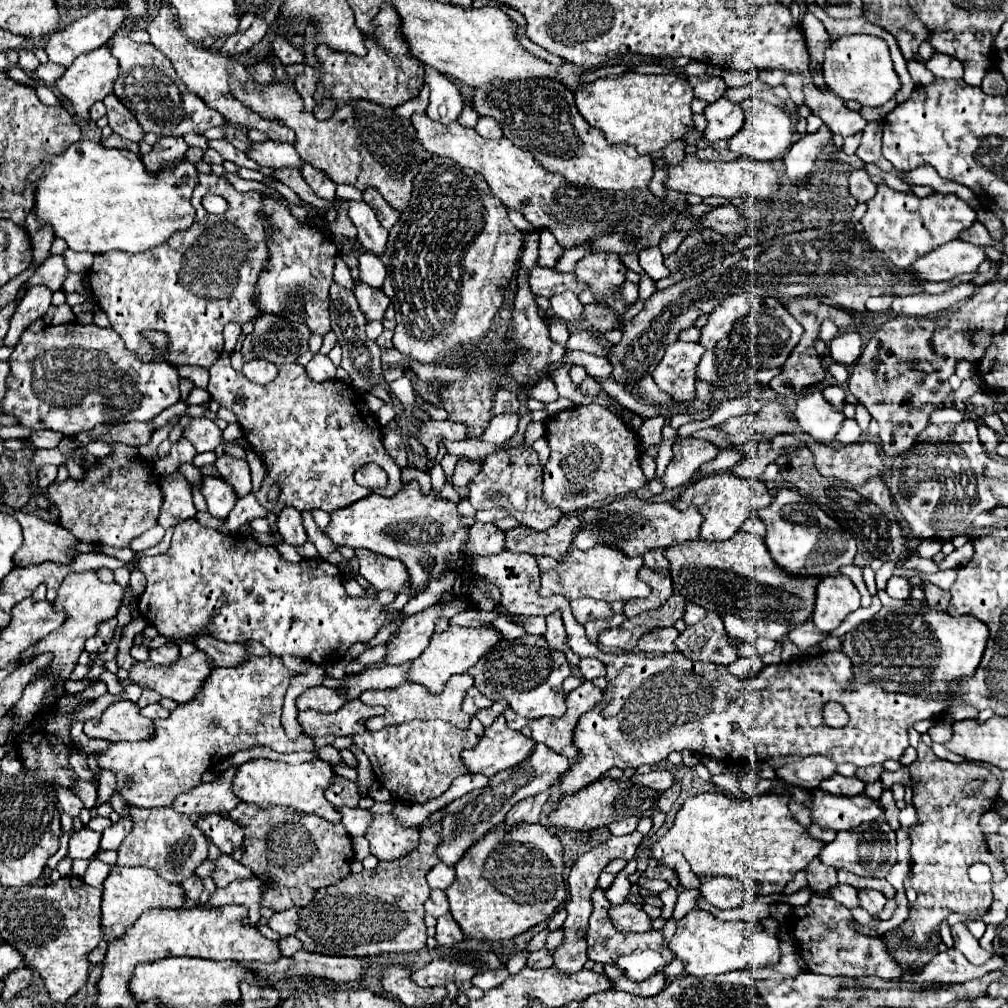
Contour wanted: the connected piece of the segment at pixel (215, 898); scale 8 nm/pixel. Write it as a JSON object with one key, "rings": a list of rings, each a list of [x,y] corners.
{"rings":[[[253,876],[249,880],[235,880],[227,888],[217,888],[211,894],[209,904],[213,908],[223,908],[231,904],[247,906],[247,916],[243,918],[245,924],[257,924],[259,922],[259,896],[263,890],[263,880]]]}

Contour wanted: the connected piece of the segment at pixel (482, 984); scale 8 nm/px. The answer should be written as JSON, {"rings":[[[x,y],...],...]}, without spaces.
{"rings":[[[503,966],[503,968],[497,968],[497,970],[487,970],[487,972],[481,972],[481,974],[475,974],[471,984],[473,986],[479,986],[483,992],[491,990],[491,988],[497,988],[499,984],[503,984],[509,976],[509,970]]]}

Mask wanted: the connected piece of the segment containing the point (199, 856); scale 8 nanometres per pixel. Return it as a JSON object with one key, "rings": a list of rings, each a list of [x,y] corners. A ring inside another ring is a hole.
{"rings":[[[173,806],[163,808],[129,808],[131,818],[135,818],[135,826],[131,834],[123,840],[117,854],[117,866],[149,866],[163,880],[169,882],[185,882],[193,870],[207,858],[207,836],[197,828],[199,814],[179,814]]]}

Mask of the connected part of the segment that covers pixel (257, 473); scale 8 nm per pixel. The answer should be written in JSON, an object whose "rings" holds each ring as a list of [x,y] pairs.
{"rings":[[[250,447],[245,449],[246,451],[246,460],[249,464],[250,471],[251,471],[251,479],[253,482],[253,490],[251,491],[252,494],[256,494],[261,486],[261,482],[264,478],[265,471],[262,465],[260,458],[253,452]]]}

